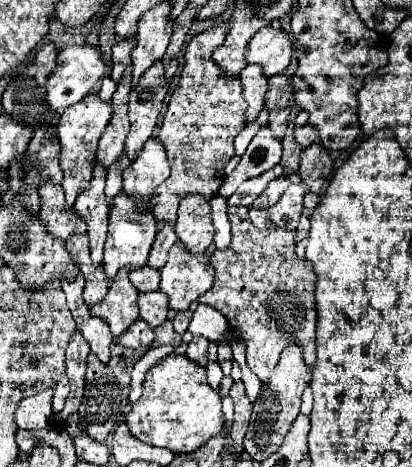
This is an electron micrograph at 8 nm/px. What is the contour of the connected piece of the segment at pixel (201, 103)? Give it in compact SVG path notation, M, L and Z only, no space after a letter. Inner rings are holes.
M220 23L196 35L186 47L186 61L178 81L178 89L168 103L164 123L158 131L172 167L170 177L156 189L152 197L154 215L158 221L174 223L178 203L188 193L200 193L206 199L212 199L218 193L224 181L224 167L234 157L234 137L246 125L246 101L242 97L240 77L226 75L226 71L222 71L212 59L214 49L224 43L228 31L230 25Z

